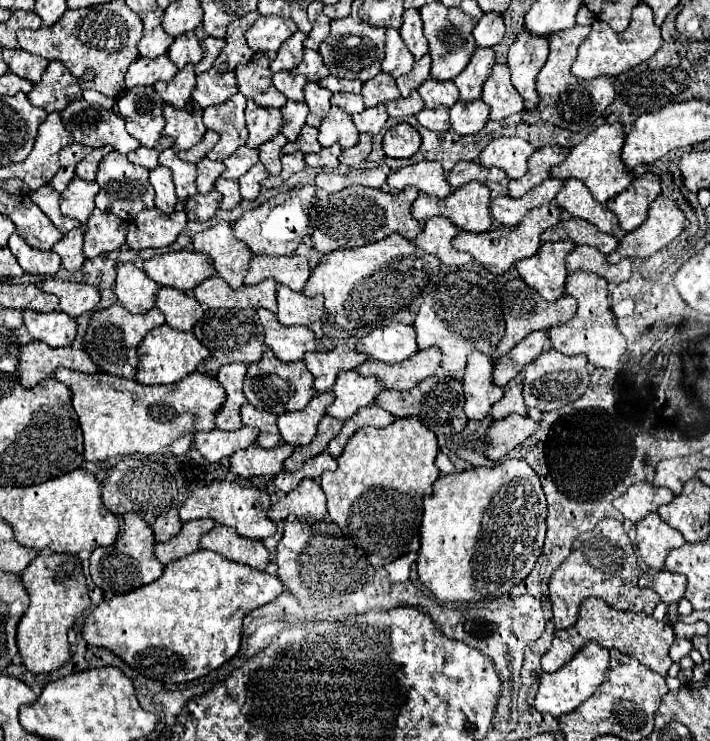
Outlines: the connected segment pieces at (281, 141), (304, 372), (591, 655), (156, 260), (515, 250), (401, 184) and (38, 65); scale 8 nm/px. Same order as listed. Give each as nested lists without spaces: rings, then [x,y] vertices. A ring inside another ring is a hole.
[[[278,133],[274,139],[266,141],[258,151],[260,151],[260,161],[264,163],[264,167],[268,169],[270,175],[278,175],[282,165],[280,165],[280,155],[282,155],[282,147],[288,143],[288,139]]]
[[[270,349],[262,353],[262,359],[258,363],[252,363],[246,371],[244,379],[244,395],[250,405],[262,411],[270,411],[274,415],[282,415],[288,411],[298,411],[308,405],[308,401],[314,397],[312,391],[312,373],[304,367],[302,361],[294,363],[282,363],[274,357]]]
[[[590,641],[558,671],[542,673],[534,707],[540,713],[550,713],[552,717],[560,717],[564,713],[570,713],[596,691],[596,687],[606,679],[606,673],[608,673],[608,649],[596,641]]]
[[[170,251],[164,255],[154,255],[152,259],[144,261],[142,269],[152,281],[186,293],[216,273],[212,259],[194,251]]]
[[[550,203],[550,205],[544,205],[544,207],[532,209],[522,219],[522,223],[518,223],[516,227],[498,227],[494,231],[484,231],[484,233],[460,231],[452,239],[452,247],[456,247],[458,251],[470,253],[488,273],[504,275],[516,261],[534,255],[534,251],[540,247],[540,233],[548,227],[554,227],[558,223],[558,217],[560,217],[560,209],[554,203]]]
[[[420,161],[416,165],[408,165],[408,167],[394,171],[392,175],[388,175],[384,189],[388,193],[396,195],[398,191],[406,189],[408,185],[414,185],[422,193],[426,193],[430,197],[438,197],[438,199],[444,199],[452,191],[446,183],[444,169],[436,161]]]
[[[4,49],[4,61],[12,73],[16,73],[32,83],[40,83],[40,75],[48,67],[48,61],[44,57],[28,55],[22,49]]]

